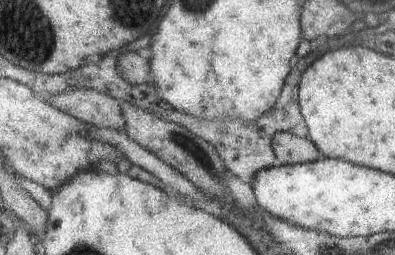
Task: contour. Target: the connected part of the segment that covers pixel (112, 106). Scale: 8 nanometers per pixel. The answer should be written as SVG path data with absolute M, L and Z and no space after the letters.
M96 88L69 90L55 94L47 102L95 127L113 128L119 132L127 128L120 101Z

